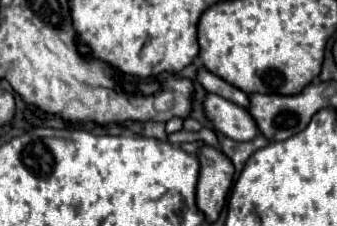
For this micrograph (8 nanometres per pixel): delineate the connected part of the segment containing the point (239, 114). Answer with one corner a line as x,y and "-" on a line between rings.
207,95
205,111
213,119
217,129
235,141
251,141
261,133
257,121
247,109
237,107
235,103
229,103
219,95

